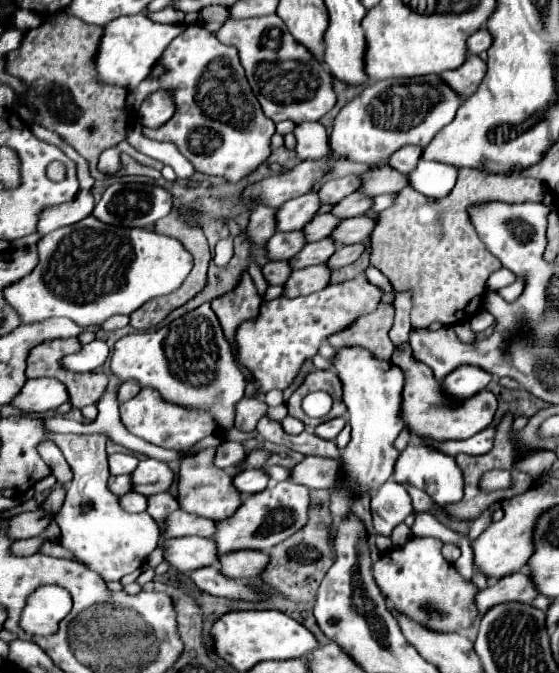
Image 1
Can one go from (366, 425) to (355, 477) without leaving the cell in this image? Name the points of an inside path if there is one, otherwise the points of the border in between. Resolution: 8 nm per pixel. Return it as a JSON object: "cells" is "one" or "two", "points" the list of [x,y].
{"cells":"one","points":[[360,466]]}

